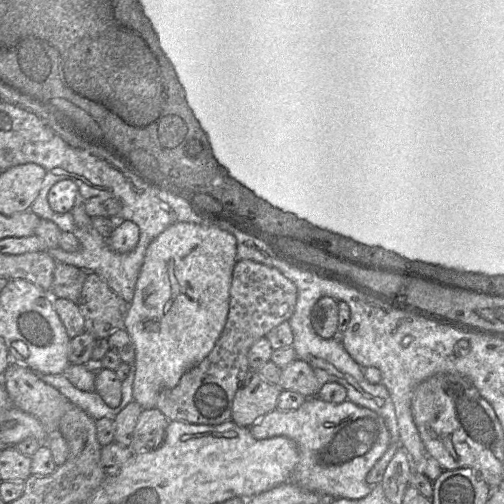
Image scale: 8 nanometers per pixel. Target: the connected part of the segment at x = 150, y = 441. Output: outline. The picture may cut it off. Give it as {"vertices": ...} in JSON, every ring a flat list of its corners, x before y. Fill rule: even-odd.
{"vertices":[[157,408,143,410,134,430,131,450,139,453,158,447,164,439,169,422]]}

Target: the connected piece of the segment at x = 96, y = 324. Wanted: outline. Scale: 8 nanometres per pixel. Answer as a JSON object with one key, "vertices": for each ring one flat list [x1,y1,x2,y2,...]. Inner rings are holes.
{"vertices":[[87,272,78,300,86,331,96,338,108,338,116,330,124,329,128,306,96,273]]}

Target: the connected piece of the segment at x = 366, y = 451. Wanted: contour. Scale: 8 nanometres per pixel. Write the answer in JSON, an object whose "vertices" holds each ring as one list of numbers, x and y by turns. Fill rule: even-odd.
{"vertices":[[318,396,307,397,295,410,274,409,248,427,256,439,285,436,296,443,299,461,288,482,297,484,323,497,361,499,369,495,375,485,366,481,366,476,390,445,390,432,385,421,375,411,349,400,340,404,327,402]]}

